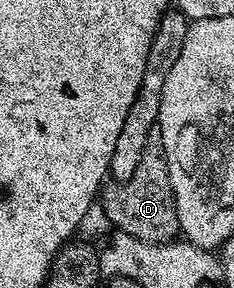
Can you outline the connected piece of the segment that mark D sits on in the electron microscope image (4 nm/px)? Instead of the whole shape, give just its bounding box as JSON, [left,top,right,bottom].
[100,135,179,244]

